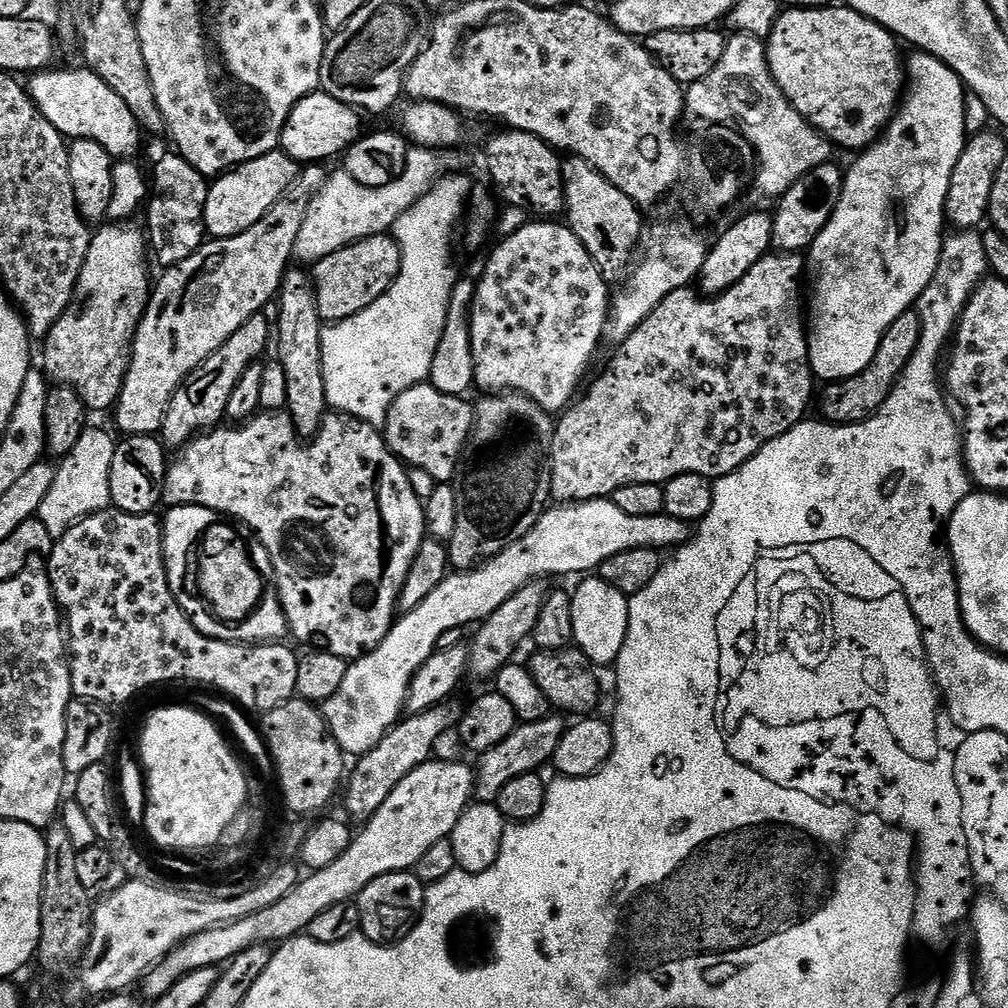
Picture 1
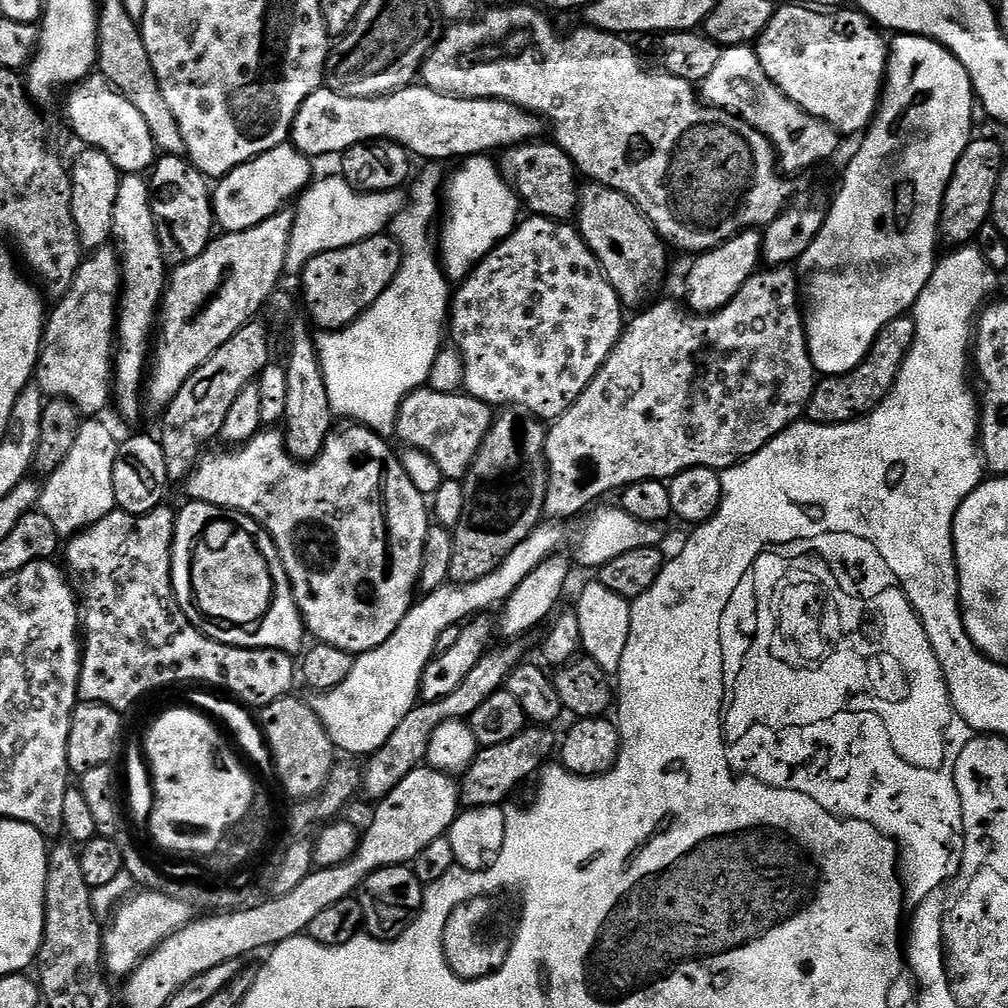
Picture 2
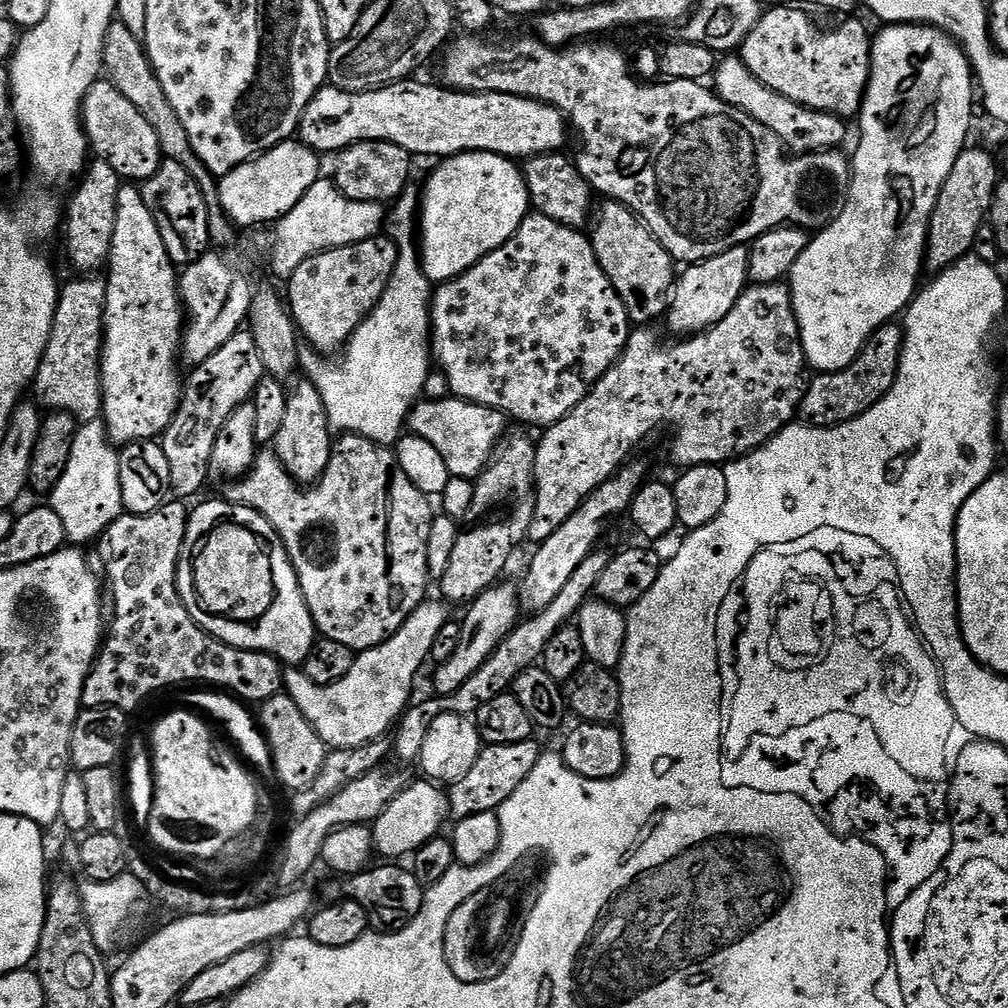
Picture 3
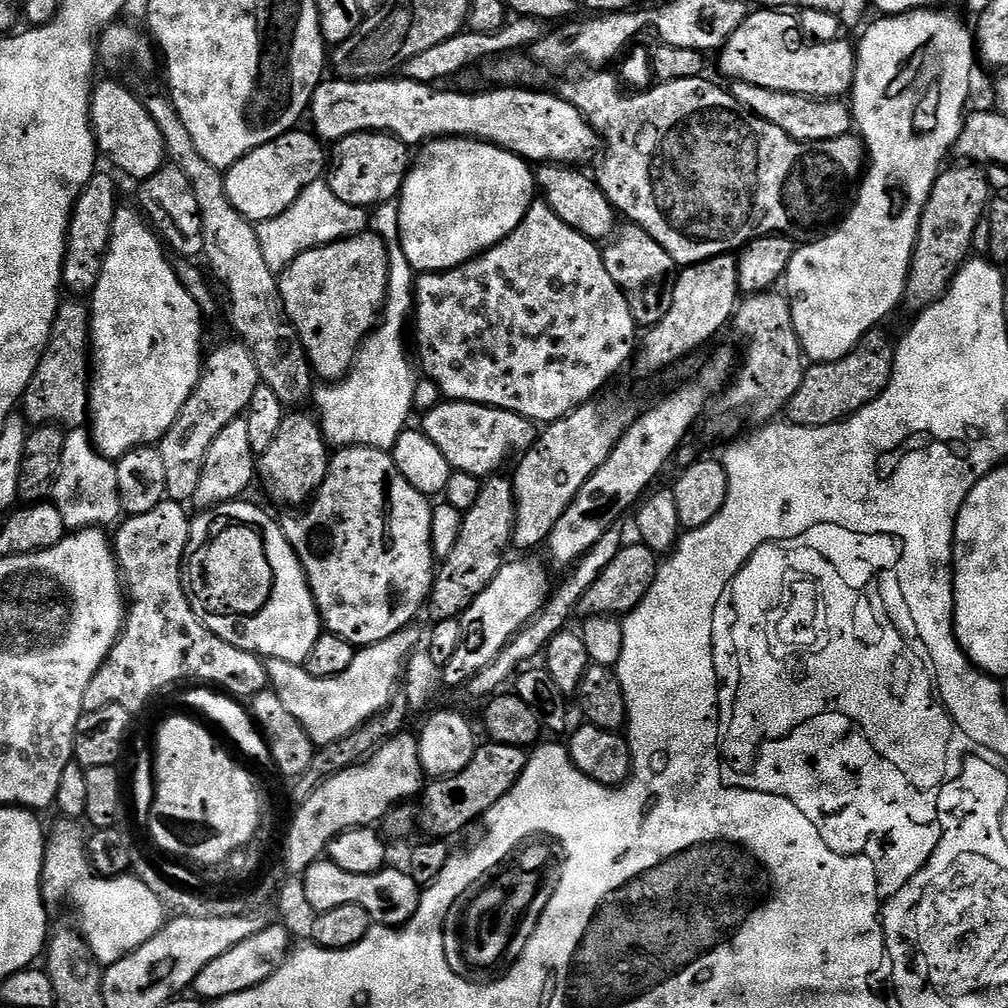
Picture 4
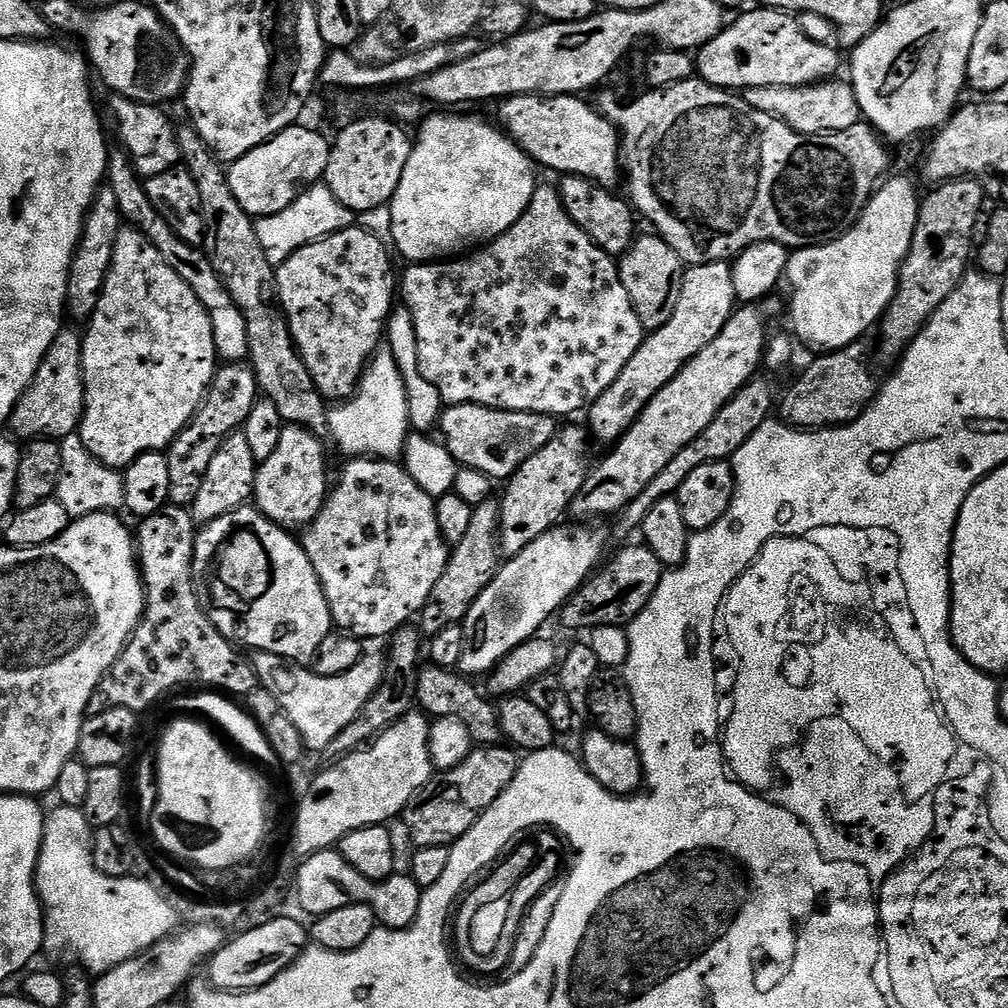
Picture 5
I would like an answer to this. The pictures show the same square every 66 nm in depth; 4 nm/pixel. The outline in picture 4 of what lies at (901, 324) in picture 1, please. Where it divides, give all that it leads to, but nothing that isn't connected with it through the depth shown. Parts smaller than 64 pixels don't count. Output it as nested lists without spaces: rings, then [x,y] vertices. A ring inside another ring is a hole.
[[[877,326],[856,343],[856,348],[842,359],[825,364],[813,363],[798,386],[798,394],[790,398],[786,416],[791,423],[807,428],[830,426],[849,420],[854,414],[870,406],[886,390],[896,361],[897,341],[887,332],[887,327]]]

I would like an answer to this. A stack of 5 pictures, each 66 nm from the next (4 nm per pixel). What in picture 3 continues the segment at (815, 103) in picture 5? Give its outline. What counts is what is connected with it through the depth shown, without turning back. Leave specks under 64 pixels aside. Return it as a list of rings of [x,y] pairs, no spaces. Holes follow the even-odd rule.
[[[732,54],[717,63],[714,73],[714,91],[727,104],[750,114],[762,126],[766,126],[778,137],[785,149],[792,154],[805,152],[823,152],[836,150],[841,147],[848,128],[839,116],[832,116],[829,112],[816,112],[813,108],[804,108],[790,98],[770,90],[745,66],[739,55]]]

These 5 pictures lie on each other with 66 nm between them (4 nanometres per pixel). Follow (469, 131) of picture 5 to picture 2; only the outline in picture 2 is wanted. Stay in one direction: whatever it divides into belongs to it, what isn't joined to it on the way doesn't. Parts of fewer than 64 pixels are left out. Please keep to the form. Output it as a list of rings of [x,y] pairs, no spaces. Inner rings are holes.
[[[487,155],[470,156],[460,166],[453,176],[451,173],[447,177],[446,187],[442,192],[442,216],[445,220],[444,225],[442,220],[438,228],[438,259],[445,276],[452,282],[465,280],[473,268],[485,260],[515,230],[518,217],[521,215],[519,212],[522,212],[522,205],[517,200],[516,193],[508,185],[495,159]]]

